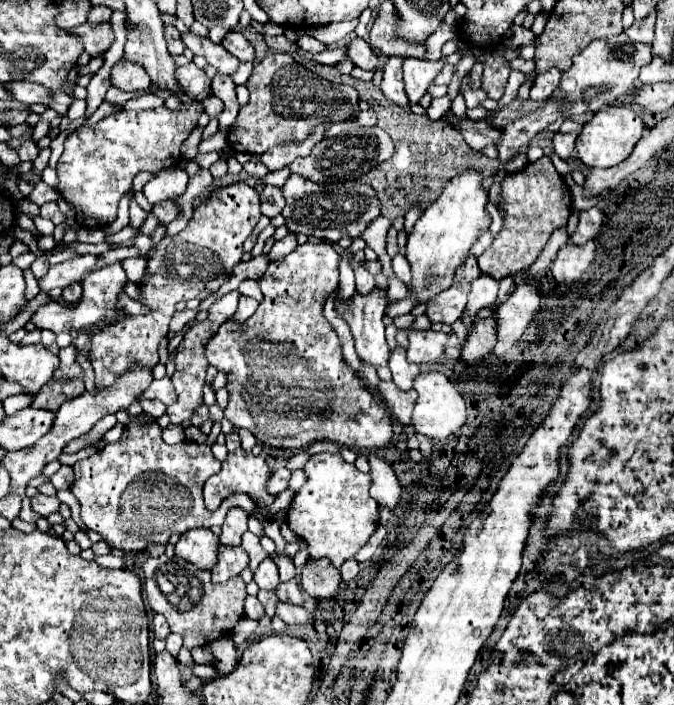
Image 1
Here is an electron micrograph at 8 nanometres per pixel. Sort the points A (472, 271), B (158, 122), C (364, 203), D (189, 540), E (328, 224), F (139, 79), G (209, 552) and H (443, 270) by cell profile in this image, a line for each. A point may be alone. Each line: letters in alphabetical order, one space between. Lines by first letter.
A
B
C E
D G
F
H

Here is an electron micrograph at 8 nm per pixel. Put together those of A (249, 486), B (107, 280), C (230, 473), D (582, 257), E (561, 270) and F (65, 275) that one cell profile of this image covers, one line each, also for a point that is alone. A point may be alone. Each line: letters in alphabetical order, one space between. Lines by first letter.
A C
B
D E
F

